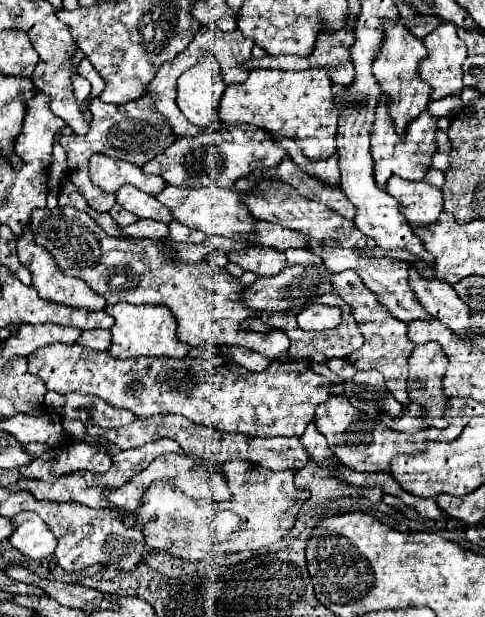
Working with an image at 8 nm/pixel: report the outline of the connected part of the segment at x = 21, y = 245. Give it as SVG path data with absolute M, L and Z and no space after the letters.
M28 224L24 228L24 234L18 238L18 258L32 272L32 284L44 300L62 304L62 306L70 306L70 308L84 308L84 310L104 310L106 308L106 300L102 296L98 296L96 292L92 292L92 288L88 288L88 284L84 284L84 280L70 278L70 276L64 276L64 272L60 272L60 266L56 264L56 260L52 260L52 254L46 252L46 248L36 246Z

